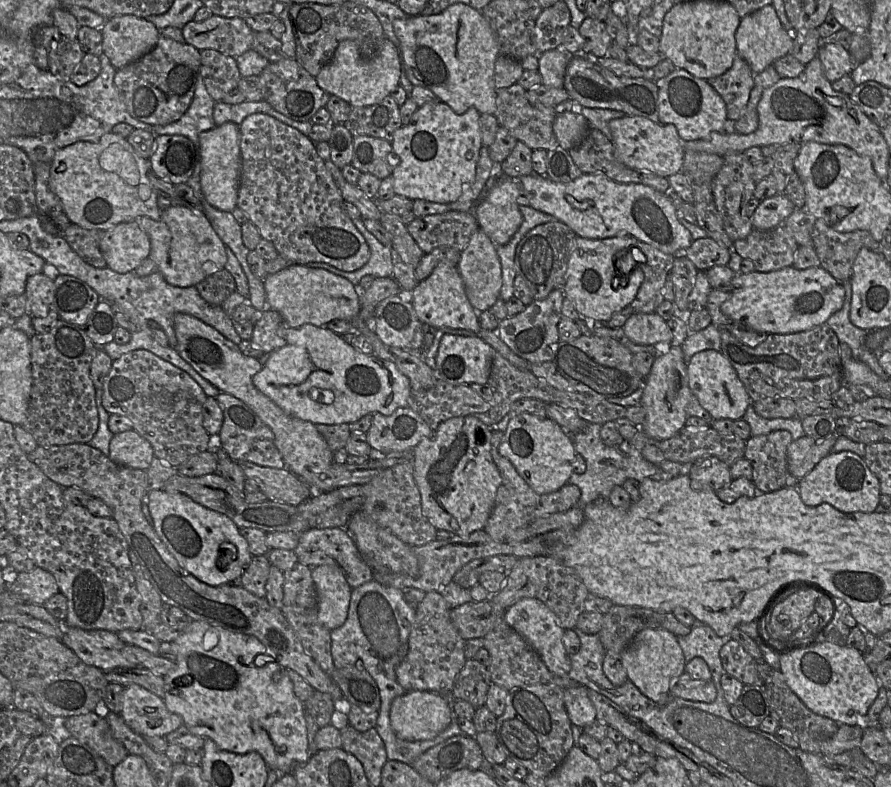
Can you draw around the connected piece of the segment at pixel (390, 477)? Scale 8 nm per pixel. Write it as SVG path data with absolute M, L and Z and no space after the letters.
M405 462L382 470L363 485L365 502L360 509L379 525L386 527L411 547L436 540L437 529L422 512L421 495L413 475L412 462Z

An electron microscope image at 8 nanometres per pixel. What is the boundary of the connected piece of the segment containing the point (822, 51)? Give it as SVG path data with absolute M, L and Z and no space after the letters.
M824 43L820 45L817 58L822 63L825 77L832 83L845 75L850 75L856 63L849 48L837 43Z

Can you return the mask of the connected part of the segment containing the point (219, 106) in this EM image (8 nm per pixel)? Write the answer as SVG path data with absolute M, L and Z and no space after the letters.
M223 101L216 102L213 108L213 119L215 126L224 124L225 122L233 122L237 125L249 115L254 113L265 113L284 124L292 127L291 118L279 113L271 105L264 101L243 101L239 104L227 104Z

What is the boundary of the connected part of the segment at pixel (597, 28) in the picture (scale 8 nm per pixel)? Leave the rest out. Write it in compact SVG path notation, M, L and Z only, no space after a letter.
M586 17L578 31L584 38L584 45L581 49L582 55L590 58L590 61L604 57L607 49L613 43L612 35L601 20Z

